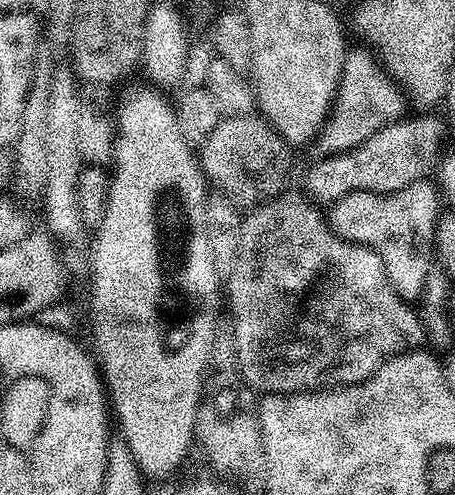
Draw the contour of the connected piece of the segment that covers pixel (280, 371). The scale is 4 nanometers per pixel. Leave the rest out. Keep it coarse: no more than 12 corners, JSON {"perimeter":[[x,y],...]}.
{"perimeter":[[306,195],[248,211],[225,277],[256,394],[425,344],[381,258]]}

